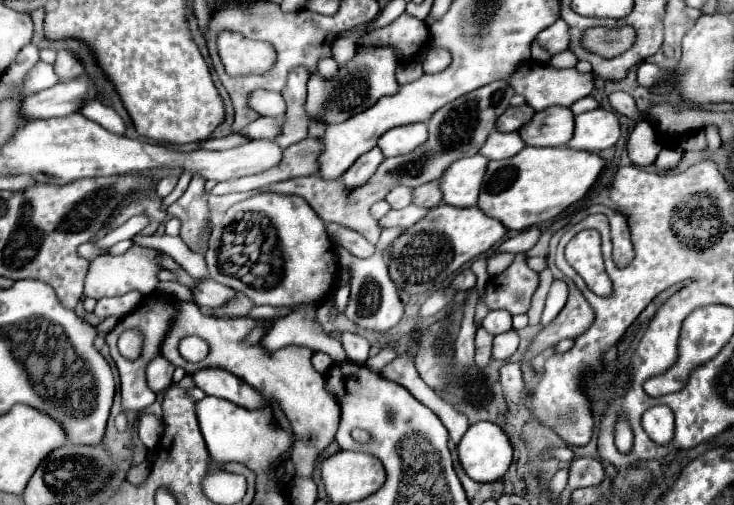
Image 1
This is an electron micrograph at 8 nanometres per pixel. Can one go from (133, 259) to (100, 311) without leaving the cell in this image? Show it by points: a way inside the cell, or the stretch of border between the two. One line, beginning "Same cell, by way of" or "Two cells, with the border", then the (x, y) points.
Two cells, with the border (103, 297), (111, 298), (116, 296), (123, 296), (130, 292), (139, 292), (142, 296), (144, 296)

